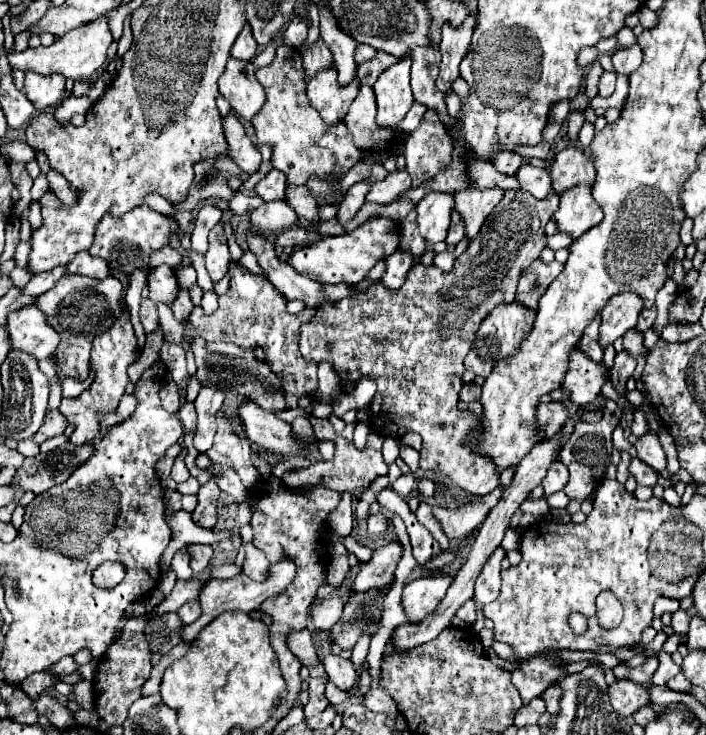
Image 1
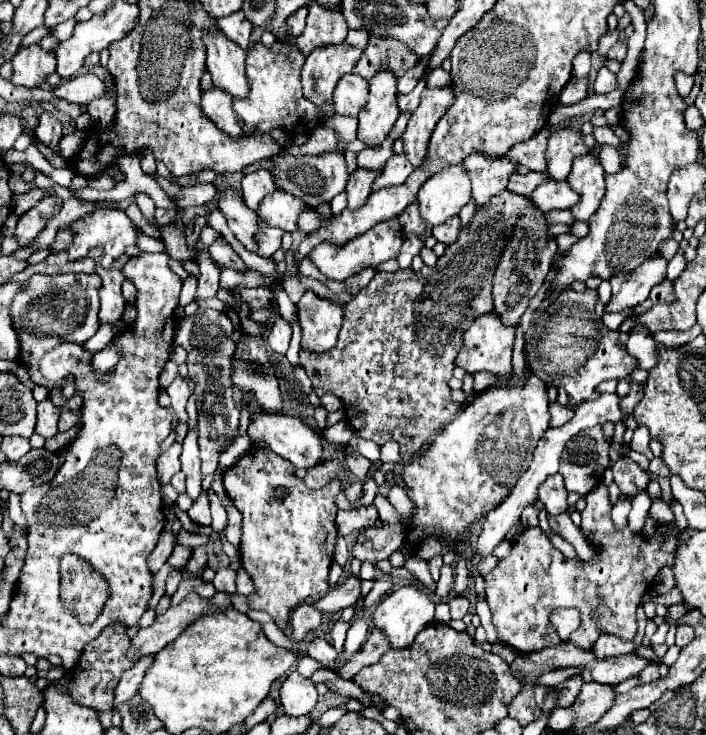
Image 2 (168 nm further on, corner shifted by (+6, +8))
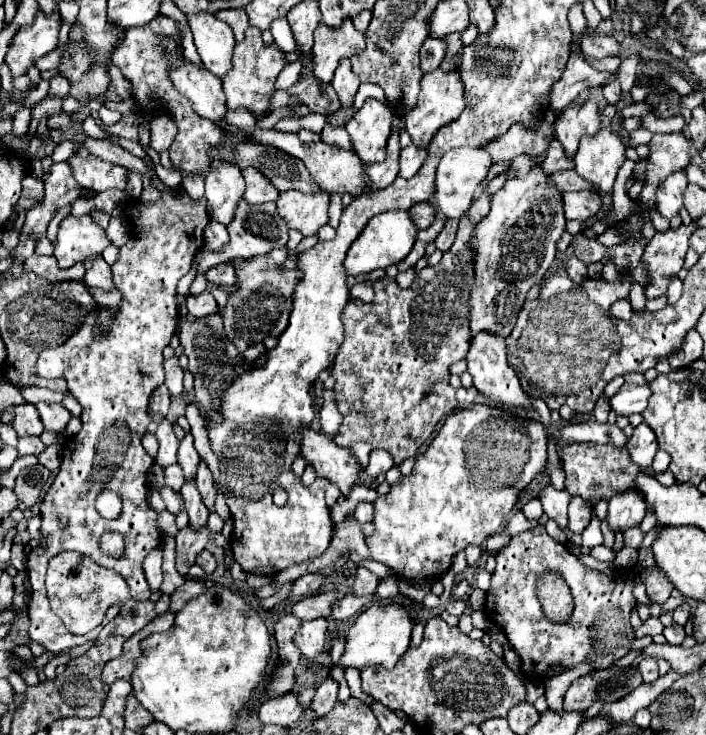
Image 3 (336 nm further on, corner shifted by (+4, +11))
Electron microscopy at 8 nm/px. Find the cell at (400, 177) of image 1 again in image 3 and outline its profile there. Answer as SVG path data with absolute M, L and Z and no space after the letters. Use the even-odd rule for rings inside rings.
M413 144L403 148L401 158L399 158L399 176L411 178L421 168L421 164L425 162L425 156L427 156L427 150L419 150Z

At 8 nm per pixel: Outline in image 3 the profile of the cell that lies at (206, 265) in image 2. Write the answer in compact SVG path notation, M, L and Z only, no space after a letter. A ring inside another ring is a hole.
M201 292L201 294L189 294L187 296L187 310L195 316L195 318L201 318L201 316L207 316L207 314L213 314L217 312L217 302L213 298L213 294L209 292Z

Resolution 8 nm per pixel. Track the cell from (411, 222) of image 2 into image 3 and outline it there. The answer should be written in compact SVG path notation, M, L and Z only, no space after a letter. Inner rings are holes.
M421 202L409 208L409 216L417 228L427 228L435 220L435 208L429 202Z

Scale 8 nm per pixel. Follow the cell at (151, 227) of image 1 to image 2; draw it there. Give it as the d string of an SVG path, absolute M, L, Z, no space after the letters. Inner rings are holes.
M97 209L95 213L89 213L77 221L71 223L71 231L75 231L75 239L71 241L71 247L67 247L67 255L71 261L79 261L83 257L93 259L97 265L103 267L111 267L111 263L123 255L125 247L135 245L137 241L137 227L129 221L129 217L119 209L119 211L111 211L111 209Z

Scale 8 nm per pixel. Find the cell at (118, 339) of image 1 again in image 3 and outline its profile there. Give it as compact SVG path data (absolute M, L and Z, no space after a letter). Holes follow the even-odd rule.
M99 256L97 260L87 260L85 262L85 284L93 286L93 288L101 288L101 290L113 290L113 276L111 276L111 268L109 264Z

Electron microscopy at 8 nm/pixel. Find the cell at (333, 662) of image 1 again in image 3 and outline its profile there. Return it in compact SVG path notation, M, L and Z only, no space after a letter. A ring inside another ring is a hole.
M325 618L303 622L303 628L301 628L301 632L297 632L295 640L297 640L297 646L301 648L301 654L307 658L317 658L319 654L323 654L325 646L327 646Z

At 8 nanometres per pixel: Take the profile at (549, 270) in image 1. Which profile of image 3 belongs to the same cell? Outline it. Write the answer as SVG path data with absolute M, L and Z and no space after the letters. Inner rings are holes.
M533 166L533 170L525 176L509 176L507 184L495 192L491 200L491 212L477 224L477 232L473 234L473 248L475 248L475 284L471 292L471 336L487 330L487 332L497 332L499 336L509 336L517 316L525 304L527 292L535 286L541 284L547 270L551 268L557 252L557 242L561 234L565 232L567 218L561 208L561 192L555 188L549 188L545 184L545 172L541 168Z

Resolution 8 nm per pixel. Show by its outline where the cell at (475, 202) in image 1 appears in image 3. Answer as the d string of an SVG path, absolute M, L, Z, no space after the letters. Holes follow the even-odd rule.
M549 108L549 112L545 112L545 120L531 130L525 130L523 124L513 124L501 138L485 144L483 150L493 156L493 162L511 162L521 154L535 160L541 152L545 152L545 136L553 136L555 114L557 112Z

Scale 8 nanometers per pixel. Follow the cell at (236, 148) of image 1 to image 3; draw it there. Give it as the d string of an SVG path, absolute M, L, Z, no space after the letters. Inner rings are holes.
M165 42L167 54L171 58L171 72L169 78L177 92L181 92L191 104L193 110L209 118L213 122L221 122L227 116L227 104L225 104L225 92L221 78L213 76L203 66L193 66L187 60L179 60L175 54L175 44Z

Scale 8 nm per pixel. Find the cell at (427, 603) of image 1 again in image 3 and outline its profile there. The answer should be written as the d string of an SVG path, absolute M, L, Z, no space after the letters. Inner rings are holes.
M387 602L387 604L373 604L365 612L361 612L355 620L355 624L347 632L347 646L339 660L341 668L353 666L353 668L365 668L369 664L383 664L385 668L393 668L399 658L407 652L411 644L411 632L413 632L413 612L409 606L401 602Z

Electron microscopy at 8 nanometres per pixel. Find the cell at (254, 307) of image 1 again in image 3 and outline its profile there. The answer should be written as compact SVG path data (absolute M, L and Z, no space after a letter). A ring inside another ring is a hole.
M211 220L205 228L205 248L207 250L221 250L229 242L227 228L223 224L217 224L217 220Z

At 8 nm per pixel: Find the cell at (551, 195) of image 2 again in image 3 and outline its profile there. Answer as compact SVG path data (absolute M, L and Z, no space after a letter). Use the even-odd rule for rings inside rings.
M563 192L561 196L563 202L563 210L567 220L577 218L577 220L587 220L591 216L595 216L597 212L601 212L603 200L599 196L593 196L593 192Z

